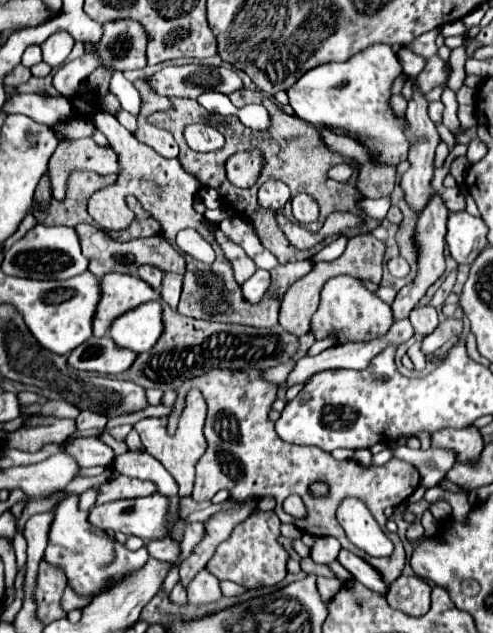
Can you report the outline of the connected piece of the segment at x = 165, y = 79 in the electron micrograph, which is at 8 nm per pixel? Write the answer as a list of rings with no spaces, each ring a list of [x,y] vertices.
[[[178,67],[178,69],[162,69],[154,73],[148,81],[160,95],[164,97],[192,97],[206,91],[218,91],[230,95],[234,91],[244,89],[242,79],[236,71],[226,67]]]

